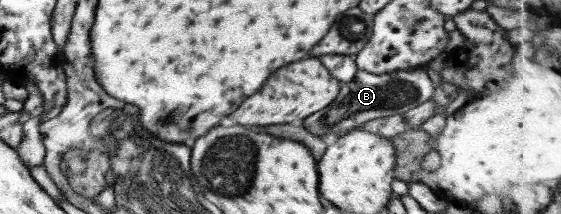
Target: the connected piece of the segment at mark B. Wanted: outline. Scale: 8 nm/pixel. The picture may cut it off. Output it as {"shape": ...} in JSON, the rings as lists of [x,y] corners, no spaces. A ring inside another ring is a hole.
{"shape":[[[409,68],[392,73],[376,75],[364,70],[358,70],[354,79],[348,83],[340,83],[336,97],[323,107],[315,111],[302,121],[302,127],[310,135],[321,139],[341,135],[350,131],[352,127],[358,127],[367,121],[391,115],[402,115],[409,109],[430,100],[435,85],[426,74],[424,68]]]}

